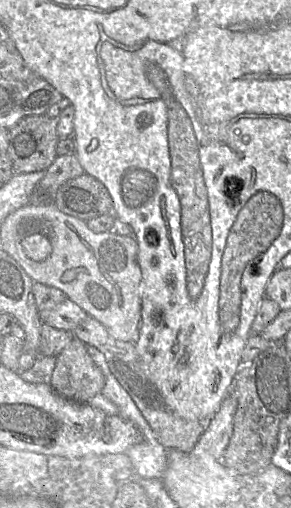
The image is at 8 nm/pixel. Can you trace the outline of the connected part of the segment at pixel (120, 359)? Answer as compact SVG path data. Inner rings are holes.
M92 316L80 322L73 333L75 338L81 340L85 345L95 347L104 355L110 372L132 398L161 445L168 451L191 452L203 433L206 422L181 418L167 405L156 385L144 371L134 344L112 337L108 330Z

